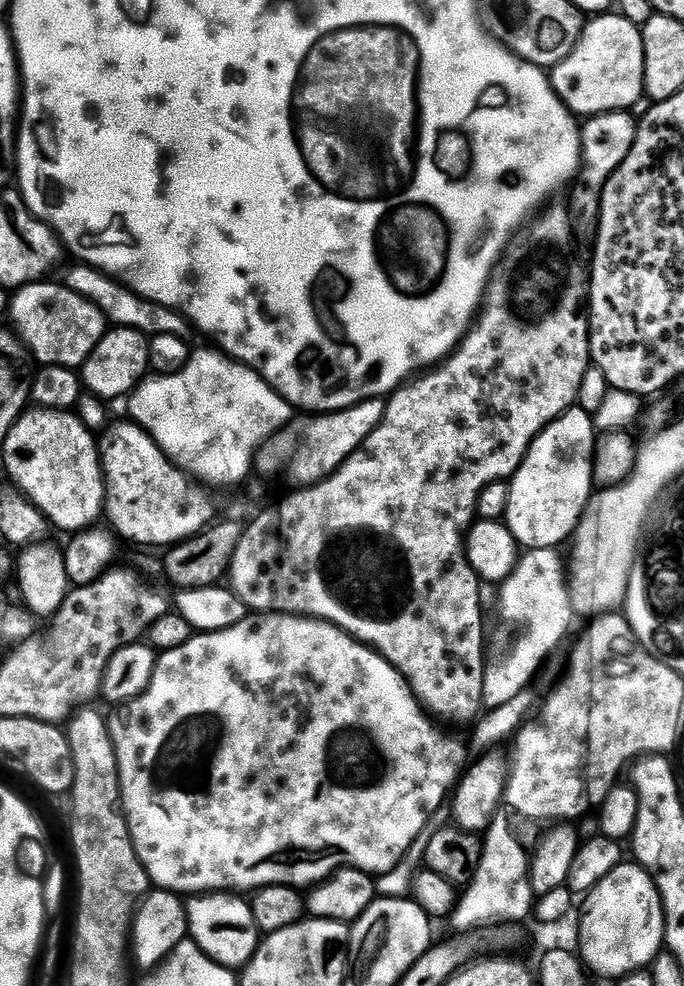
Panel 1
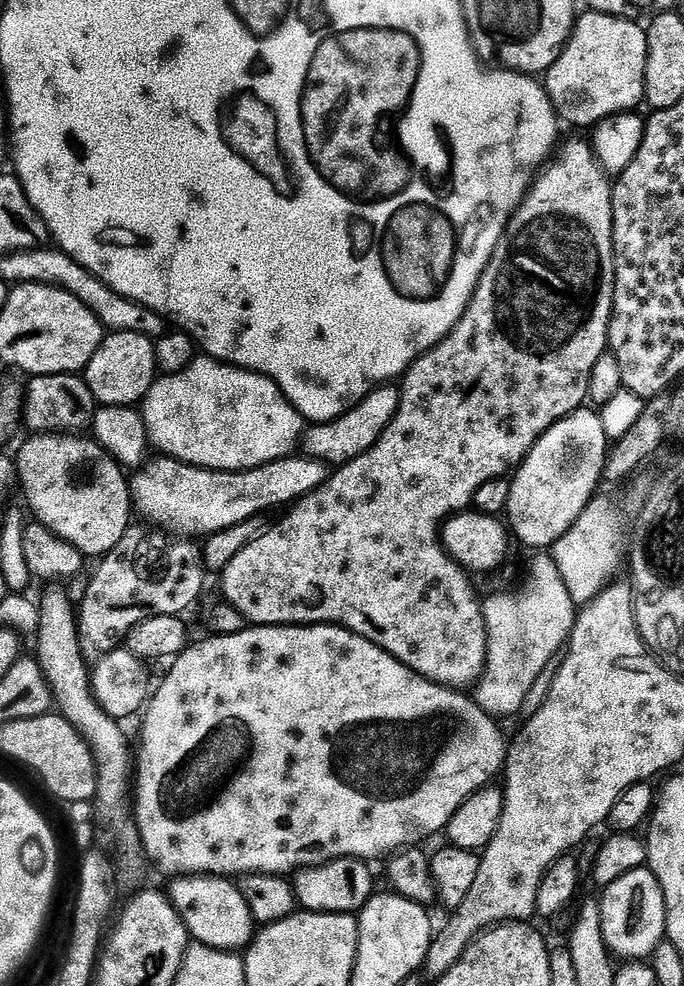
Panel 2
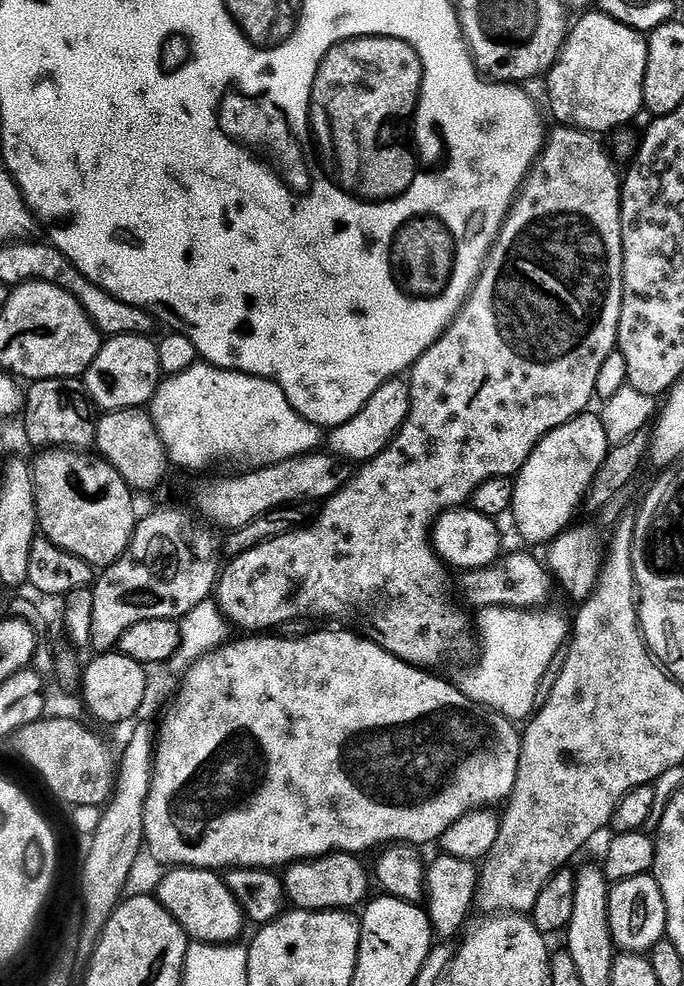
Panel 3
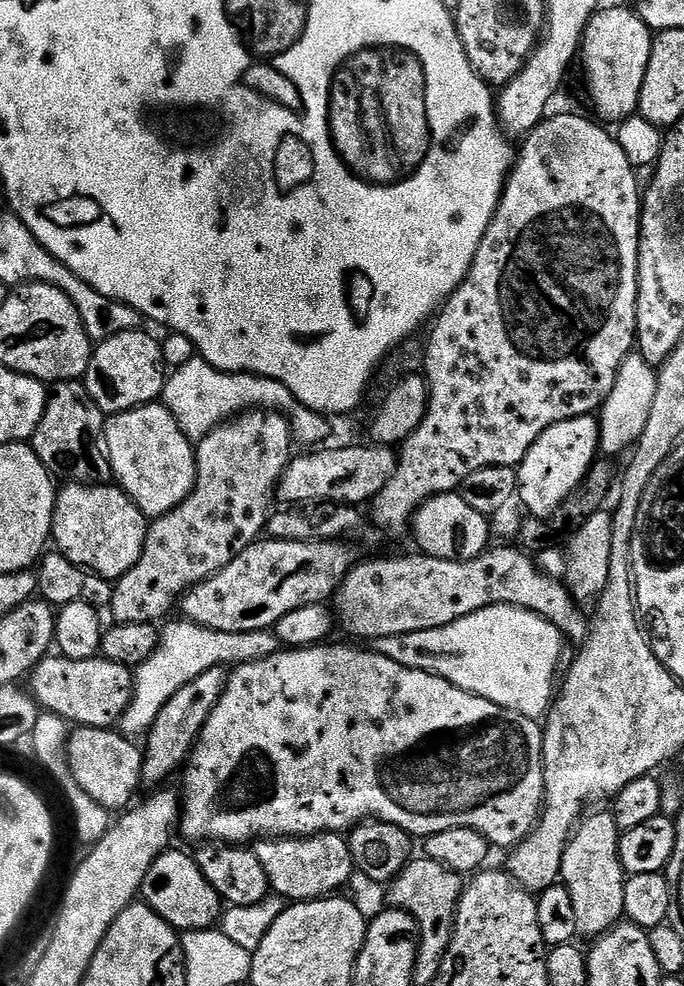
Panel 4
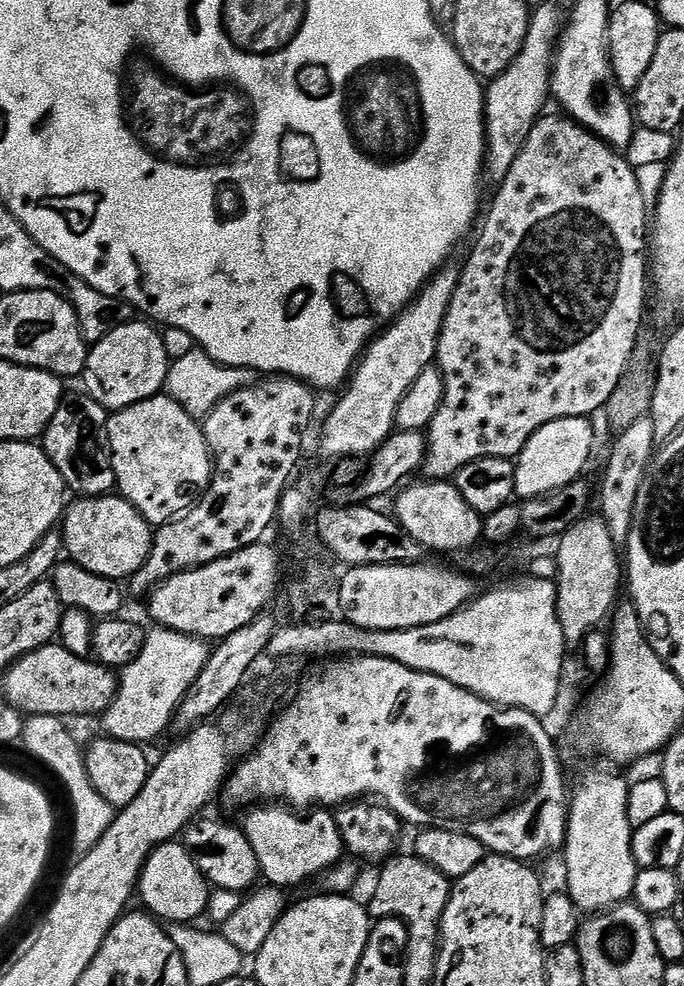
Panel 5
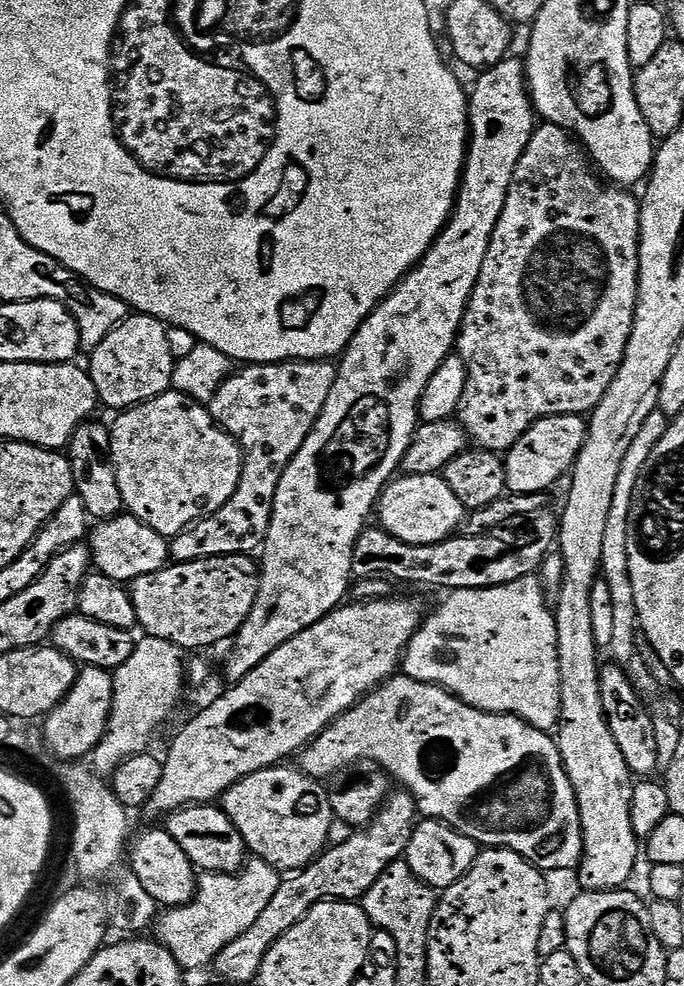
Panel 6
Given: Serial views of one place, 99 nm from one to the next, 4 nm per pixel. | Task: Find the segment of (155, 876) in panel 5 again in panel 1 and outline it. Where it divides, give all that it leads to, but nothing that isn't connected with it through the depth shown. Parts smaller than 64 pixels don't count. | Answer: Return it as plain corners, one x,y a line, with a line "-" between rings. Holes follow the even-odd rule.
227,892
196,894
187,901
186,907
191,939
196,941
196,945
210,959
218,962
223,968
233,970
243,969
244,965
252,961
252,955
260,946
262,933
256,927
252,905
247,899

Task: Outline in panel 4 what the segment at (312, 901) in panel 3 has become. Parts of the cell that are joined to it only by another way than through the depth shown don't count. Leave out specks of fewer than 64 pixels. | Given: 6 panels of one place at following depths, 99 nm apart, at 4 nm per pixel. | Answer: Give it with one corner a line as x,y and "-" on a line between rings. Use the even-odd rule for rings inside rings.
321,832
319,836
303,838
264,838
254,848
258,862
262,862
262,870
266,870
268,887
277,896
283,896
288,902
305,900
323,900
341,891
340,887
354,876
352,855
348,849
348,841
339,832

